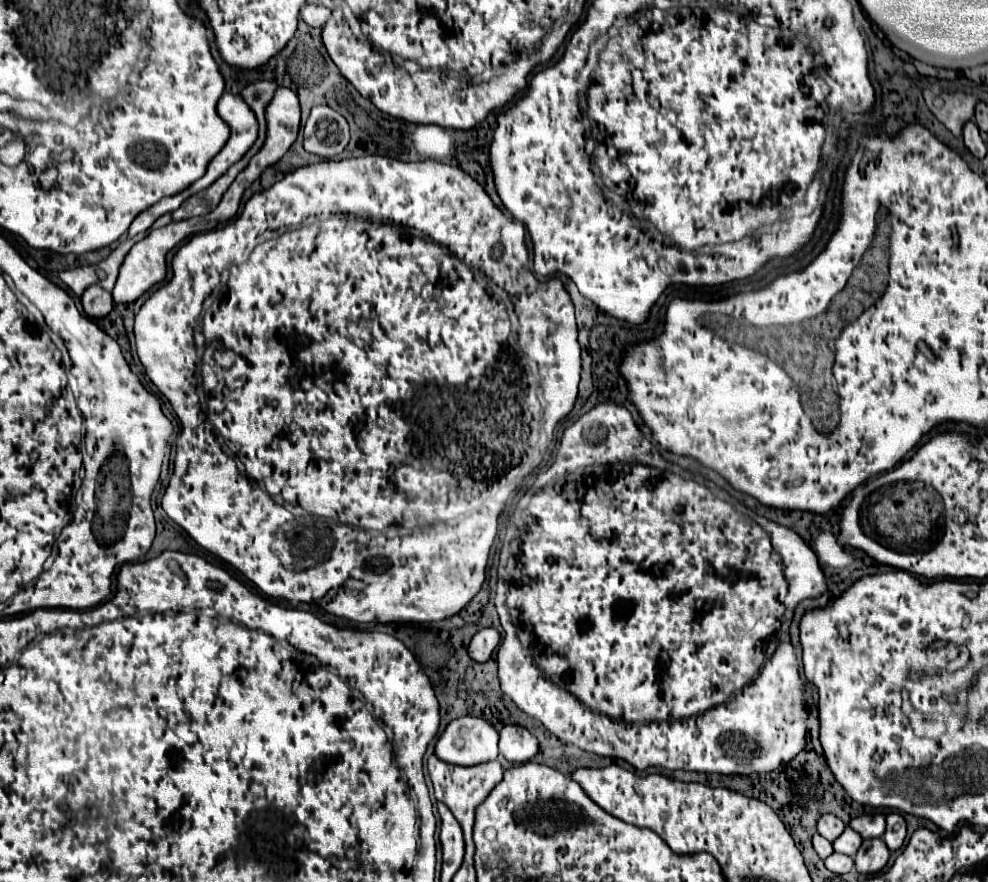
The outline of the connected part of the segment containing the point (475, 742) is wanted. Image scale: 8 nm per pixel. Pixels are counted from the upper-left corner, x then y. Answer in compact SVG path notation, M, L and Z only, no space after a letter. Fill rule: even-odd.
M461 717L447 725L435 743L435 755L445 763L473 766L497 759L499 732L481 717Z

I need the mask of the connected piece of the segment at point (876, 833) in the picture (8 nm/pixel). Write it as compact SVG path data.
M861 815L849 821L849 827L857 831L863 839L875 839L881 837L885 831L885 815Z

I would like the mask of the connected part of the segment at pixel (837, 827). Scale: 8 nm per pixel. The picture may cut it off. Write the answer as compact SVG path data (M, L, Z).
M831 813L821 815L817 821L817 833L829 841L835 841L843 833L843 829L845 829L845 823L837 815L831 815Z

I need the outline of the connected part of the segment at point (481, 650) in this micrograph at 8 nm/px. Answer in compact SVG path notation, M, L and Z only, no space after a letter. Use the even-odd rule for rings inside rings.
M485 627L485 629L481 629L481 631L477 631L473 635L473 639L469 643L469 655L475 661L483 663L483 661L487 661L491 657L493 649L499 643L501 643L501 633L497 629L493 629L493 627Z

